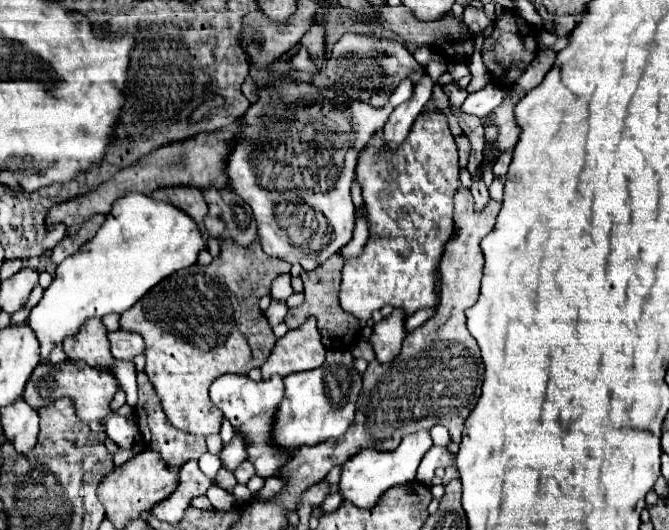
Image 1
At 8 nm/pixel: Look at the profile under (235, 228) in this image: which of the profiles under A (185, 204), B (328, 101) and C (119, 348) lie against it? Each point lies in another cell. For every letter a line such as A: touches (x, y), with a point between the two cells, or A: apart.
A: touches (207, 208)
B: touches (249, 206)
C: apart

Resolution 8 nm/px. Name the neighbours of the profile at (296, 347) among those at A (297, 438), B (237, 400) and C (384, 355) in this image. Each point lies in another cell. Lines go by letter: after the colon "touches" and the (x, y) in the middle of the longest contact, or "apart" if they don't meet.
A: touches (309, 369)
B: touches (272, 376)
C: apart

